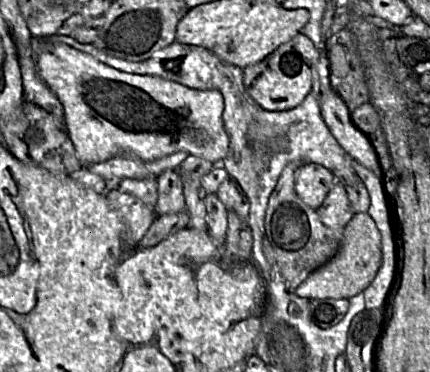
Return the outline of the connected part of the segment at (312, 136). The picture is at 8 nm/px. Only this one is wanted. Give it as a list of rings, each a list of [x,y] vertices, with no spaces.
[[[177,41],[172,42],[170,45],[159,50],[149,59],[144,61],[127,61],[110,56],[105,53],[105,58],[102,58],[101,62],[126,73],[158,76],[179,83],[188,88],[203,91],[215,89],[221,92],[224,98],[224,110],[222,119],[224,128],[229,136],[229,150],[227,155],[223,159],[221,166],[228,172],[230,177],[232,177],[240,184],[241,188],[246,193],[249,199],[250,209],[248,224],[252,231],[251,260],[257,267],[263,279],[267,303],[284,304],[284,307],[286,308],[288,302],[296,302],[300,307],[299,318],[301,318],[303,321],[311,321],[309,317],[310,299],[300,297],[295,292],[290,292],[287,289],[285,281],[278,268],[273,248],[265,234],[264,221],[270,195],[275,189],[283,169],[291,162],[299,162],[303,164],[320,164],[334,174],[337,182],[341,182],[345,186],[350,186],[363,181],[370,197],[370,206],[367,213],[374,220],[381,234],[383,257],[382,265],[378,270],[374,280],[363,292],[365,298],[365,309],[379,308],[381,306],[383,297],[391,280],[393,268],[393,250],[387,220],[386,193],[381,185],[381,175],[375,174],[367,169],[357,160],[353,159],[342,148],[342,146],[339,144],[339,142],[336,140],[336,138],[324,122],[320,107],[312,91],[307,95],[304,101],[294,109],[286,111],[266,110],[258,105],[247,93],[244,86],[244,72],[242,68],[222,61],[219,57],[217,57],[206,48],[195,45],[181,44]]]

